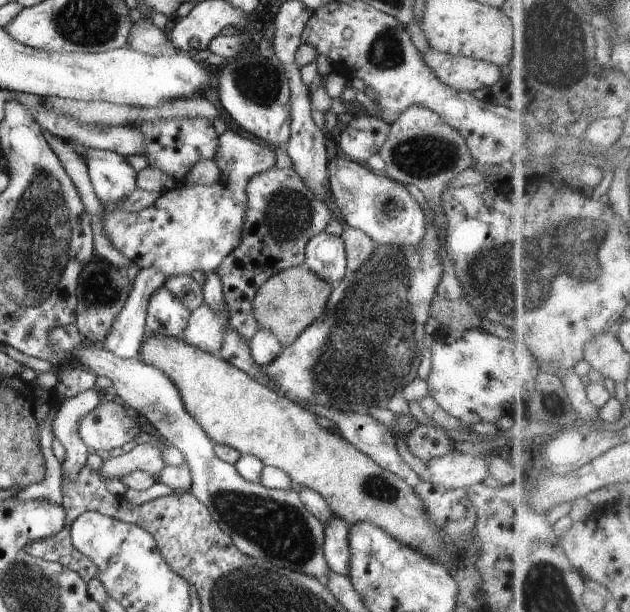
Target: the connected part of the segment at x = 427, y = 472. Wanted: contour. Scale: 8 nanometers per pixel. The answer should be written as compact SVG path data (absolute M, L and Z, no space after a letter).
M405 441L396 442L397 451L417 472L422 482L441 485L445 489L467 489L477 483L490 481L486 456L473 457L455 451L445 457L425 461L411 453L409 447L405 447Z

